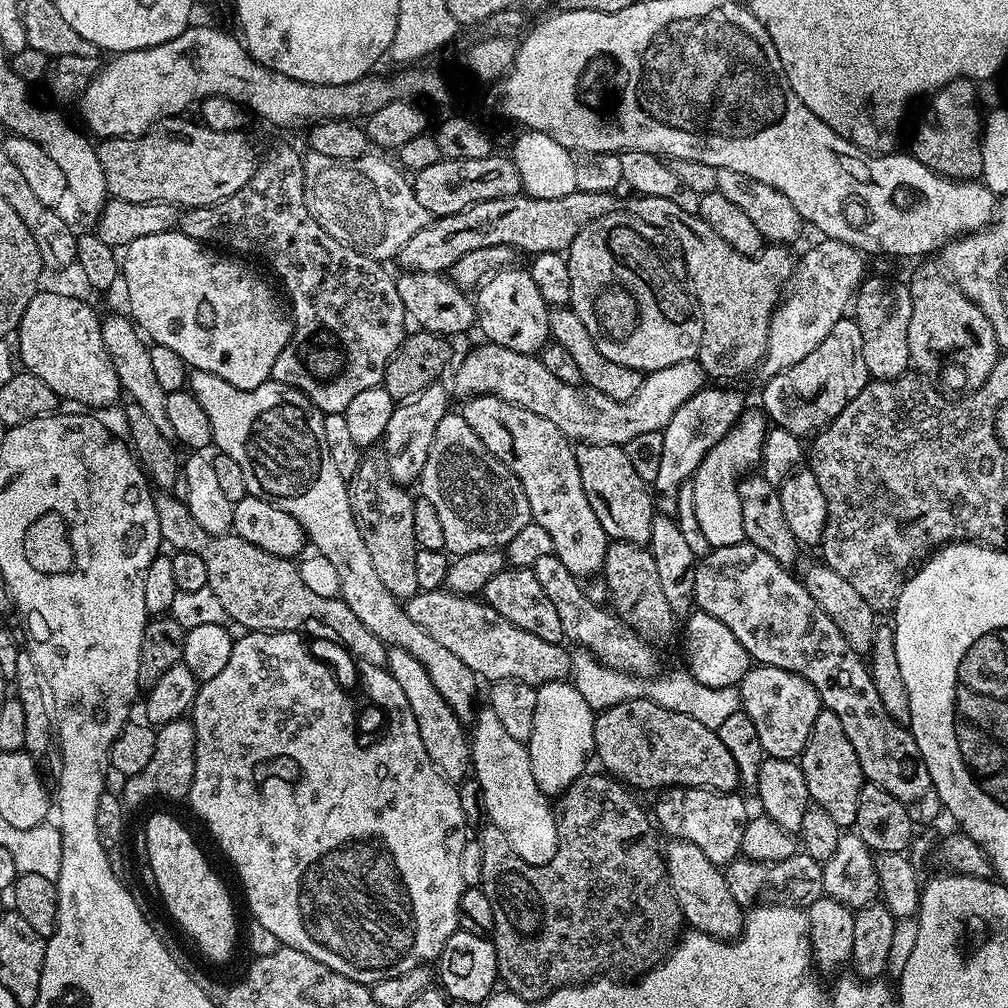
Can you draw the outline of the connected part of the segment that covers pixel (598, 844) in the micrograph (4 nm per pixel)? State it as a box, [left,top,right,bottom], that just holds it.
[478,774,685,1000]

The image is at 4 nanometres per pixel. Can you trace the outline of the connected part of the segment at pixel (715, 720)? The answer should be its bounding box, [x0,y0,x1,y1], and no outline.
[571,655,741,730]

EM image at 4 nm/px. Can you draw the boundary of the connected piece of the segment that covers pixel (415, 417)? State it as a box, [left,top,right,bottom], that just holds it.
[382,382,449,486]

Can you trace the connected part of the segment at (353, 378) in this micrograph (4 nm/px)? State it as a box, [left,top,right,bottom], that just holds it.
[179,148,406,412]

